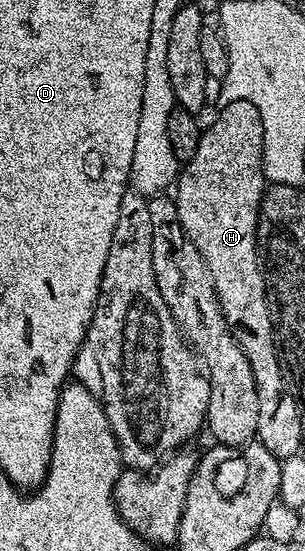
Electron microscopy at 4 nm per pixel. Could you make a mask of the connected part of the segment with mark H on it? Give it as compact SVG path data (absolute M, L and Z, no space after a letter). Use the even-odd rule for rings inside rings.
M249 100L225 102L218 108L219 115L212 120L211 127L200 133L197 152L182 167L173 201L185 236L189 236L197 252L201 252L213 276L223 315L228 323L243 326L241 345L249 360L249 368L253 368L257 392L261 396L279 394L283 390L285 370L281 365L281 351L275 336L273 310L269 305L257 240L259 205L265 189L265 128L261 112Z

